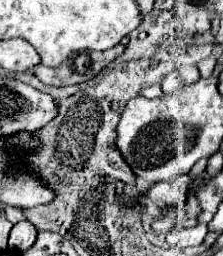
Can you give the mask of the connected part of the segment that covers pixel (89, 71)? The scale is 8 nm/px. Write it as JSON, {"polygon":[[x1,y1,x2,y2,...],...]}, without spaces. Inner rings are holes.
{"polygon":[[118,44,104,52,86,50,68,58,58,68,48,68,48,66,38,64,34,66,34,74,36,78,40,78,40,82,50,84,50,86,70,86,70,84,88,82,94,76,98,76,110,62,114,62,124,52,124,48,126,48,124,44]]}

